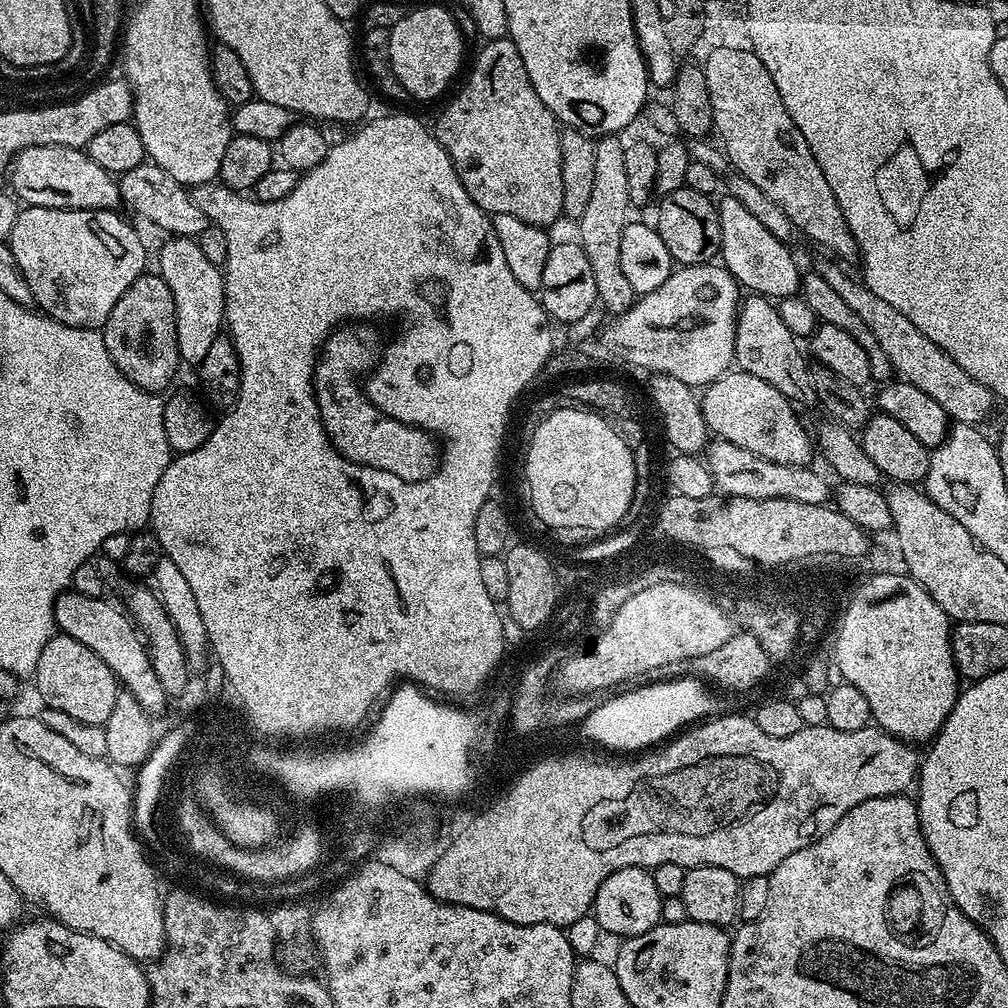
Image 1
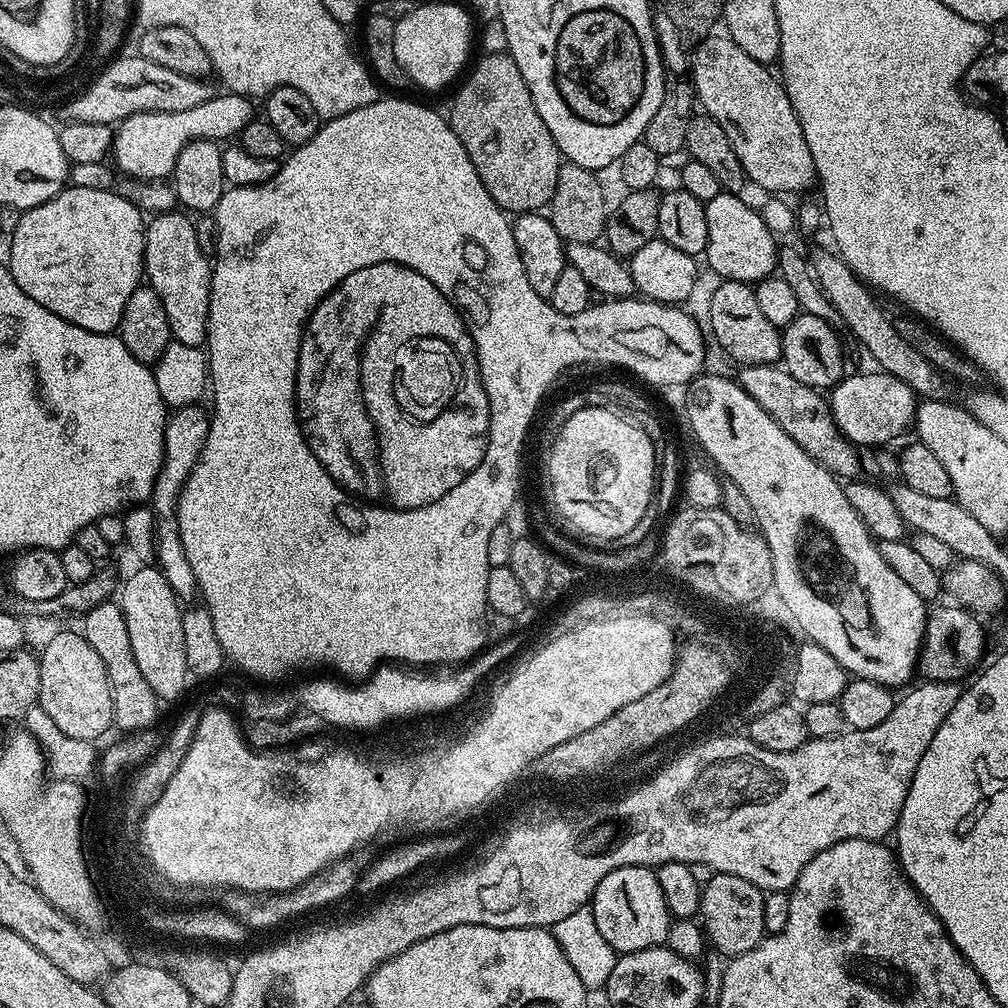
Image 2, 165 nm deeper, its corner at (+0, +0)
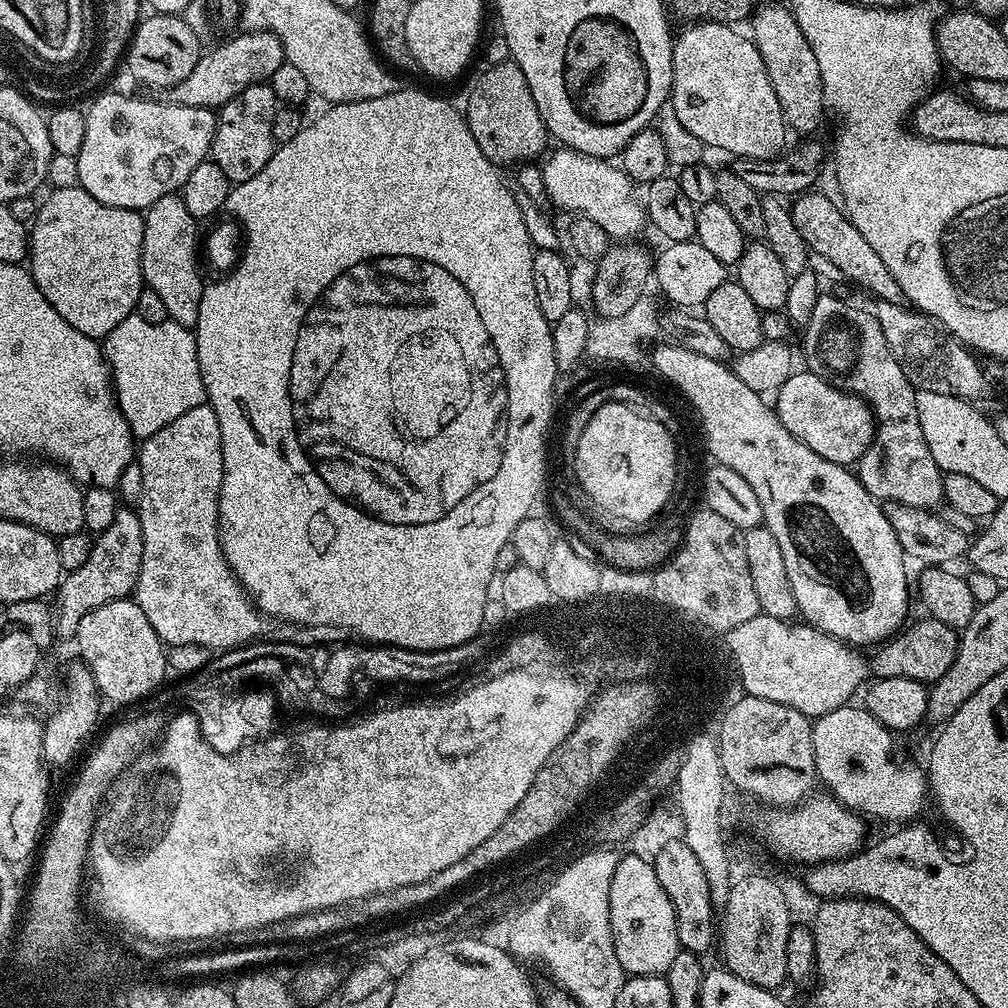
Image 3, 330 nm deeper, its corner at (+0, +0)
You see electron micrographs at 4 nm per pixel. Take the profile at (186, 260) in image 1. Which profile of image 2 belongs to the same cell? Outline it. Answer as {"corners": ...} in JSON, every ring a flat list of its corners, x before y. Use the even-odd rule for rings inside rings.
{"corners":[[173,210,153,215,147,221,144,230,144,276,158,298,162,298,162,306,166,306,173,341,199,348,208,339,213,265,210,258,202,254,202,246,198,246,195,223,187,218,183,211]]}

